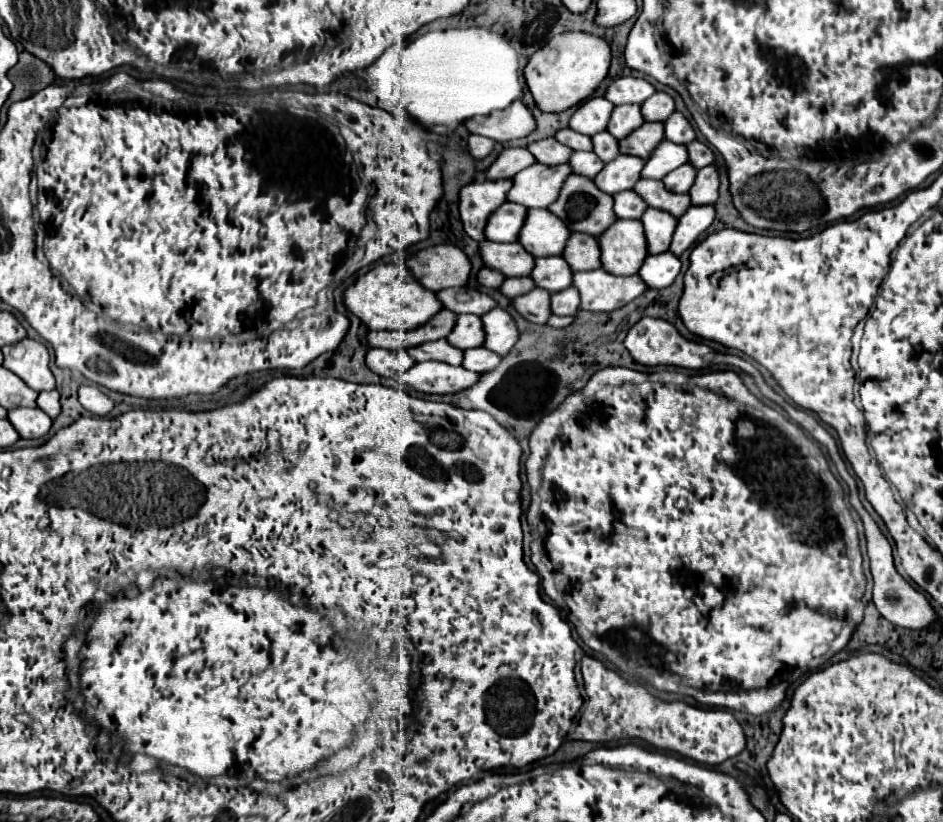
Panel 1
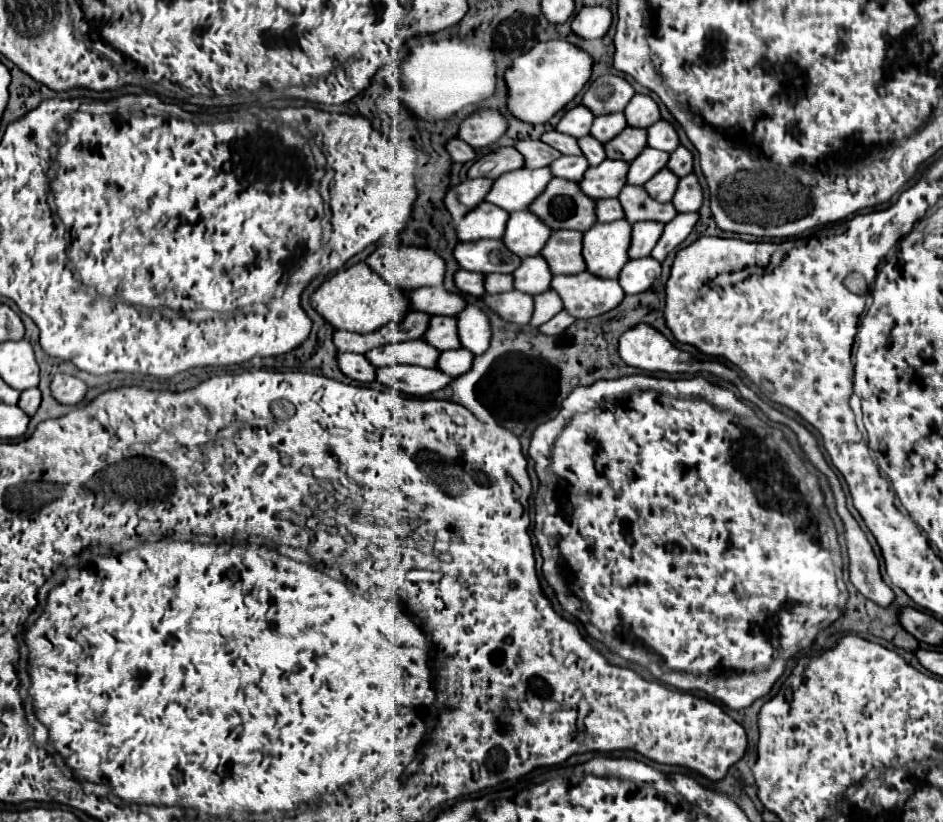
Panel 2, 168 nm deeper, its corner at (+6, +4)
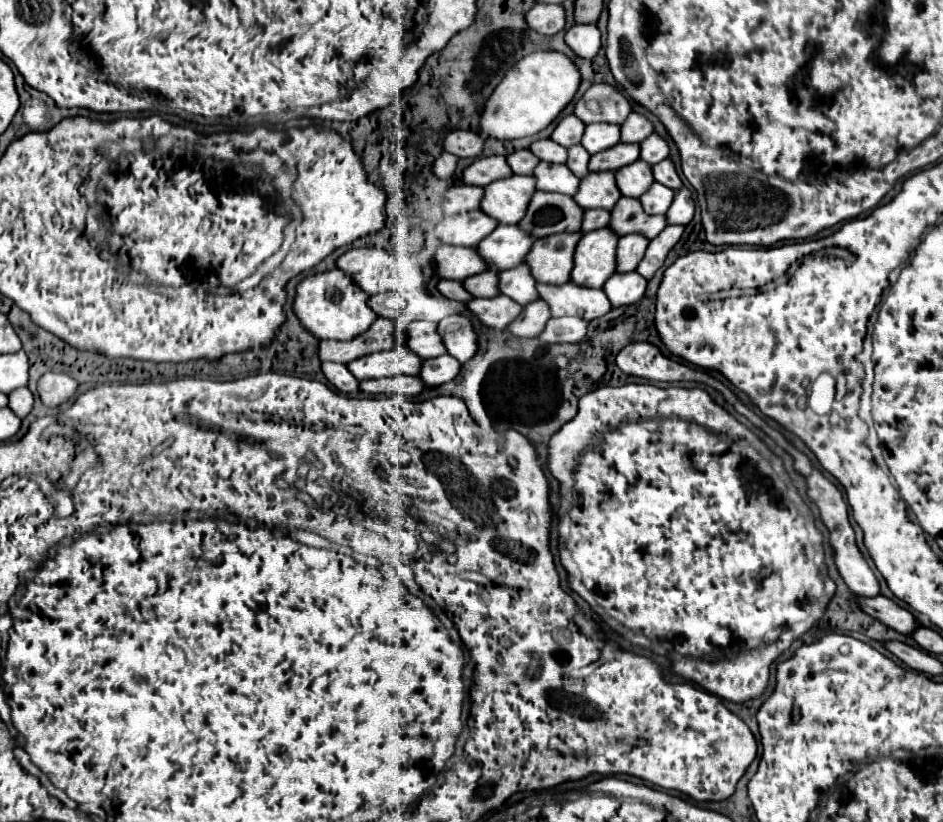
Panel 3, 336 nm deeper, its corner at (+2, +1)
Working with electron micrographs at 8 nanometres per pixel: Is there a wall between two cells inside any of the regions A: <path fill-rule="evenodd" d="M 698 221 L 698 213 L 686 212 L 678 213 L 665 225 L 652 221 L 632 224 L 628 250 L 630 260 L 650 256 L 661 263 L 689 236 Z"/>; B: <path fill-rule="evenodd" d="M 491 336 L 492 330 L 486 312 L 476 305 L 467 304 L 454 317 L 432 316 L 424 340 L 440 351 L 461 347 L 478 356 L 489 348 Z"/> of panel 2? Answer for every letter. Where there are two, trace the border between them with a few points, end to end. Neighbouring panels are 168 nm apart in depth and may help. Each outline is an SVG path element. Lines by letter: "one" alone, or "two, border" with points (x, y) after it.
A: two, border (664, 225), (658, 240), (648, 253), (649, 255)
B: two, border (454, 317), (456, 332), (460, 346)

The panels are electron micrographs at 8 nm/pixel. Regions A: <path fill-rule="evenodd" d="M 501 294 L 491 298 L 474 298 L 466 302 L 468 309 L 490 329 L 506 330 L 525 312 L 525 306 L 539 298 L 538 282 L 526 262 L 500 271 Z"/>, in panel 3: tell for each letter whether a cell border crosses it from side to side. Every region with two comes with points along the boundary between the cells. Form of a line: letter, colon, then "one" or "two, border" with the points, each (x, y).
A: two, border (501, 294), (507, 294), (524, 306)

